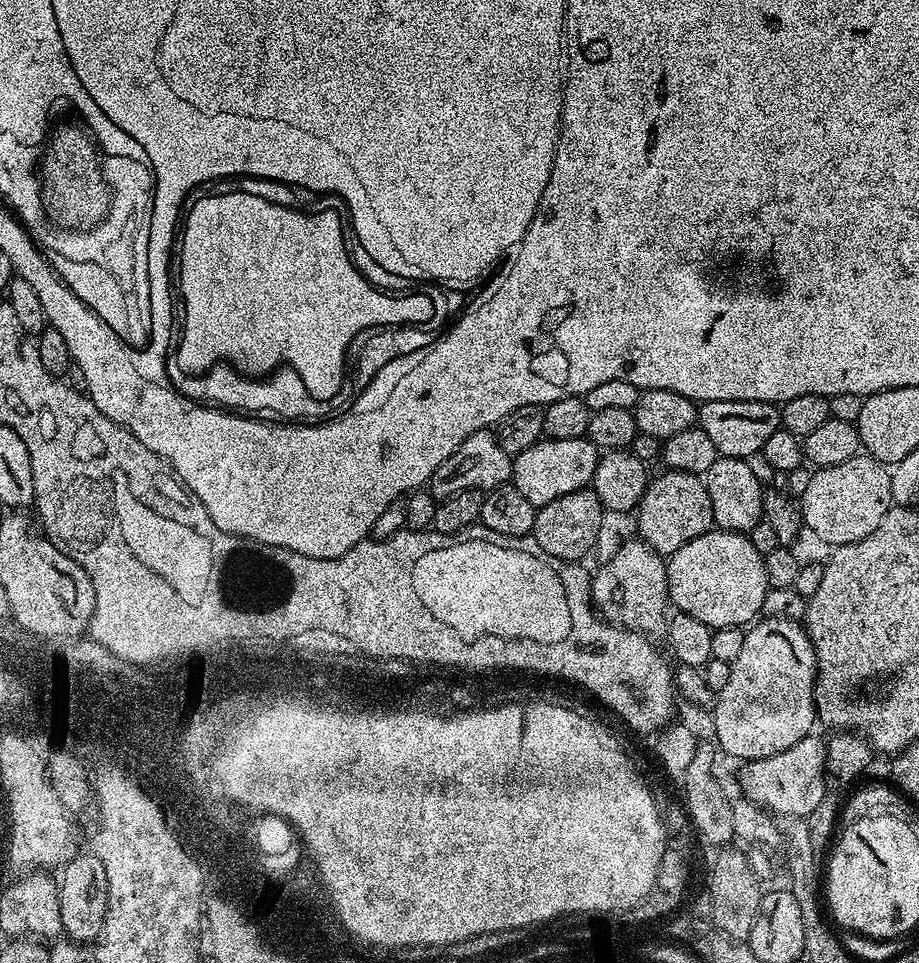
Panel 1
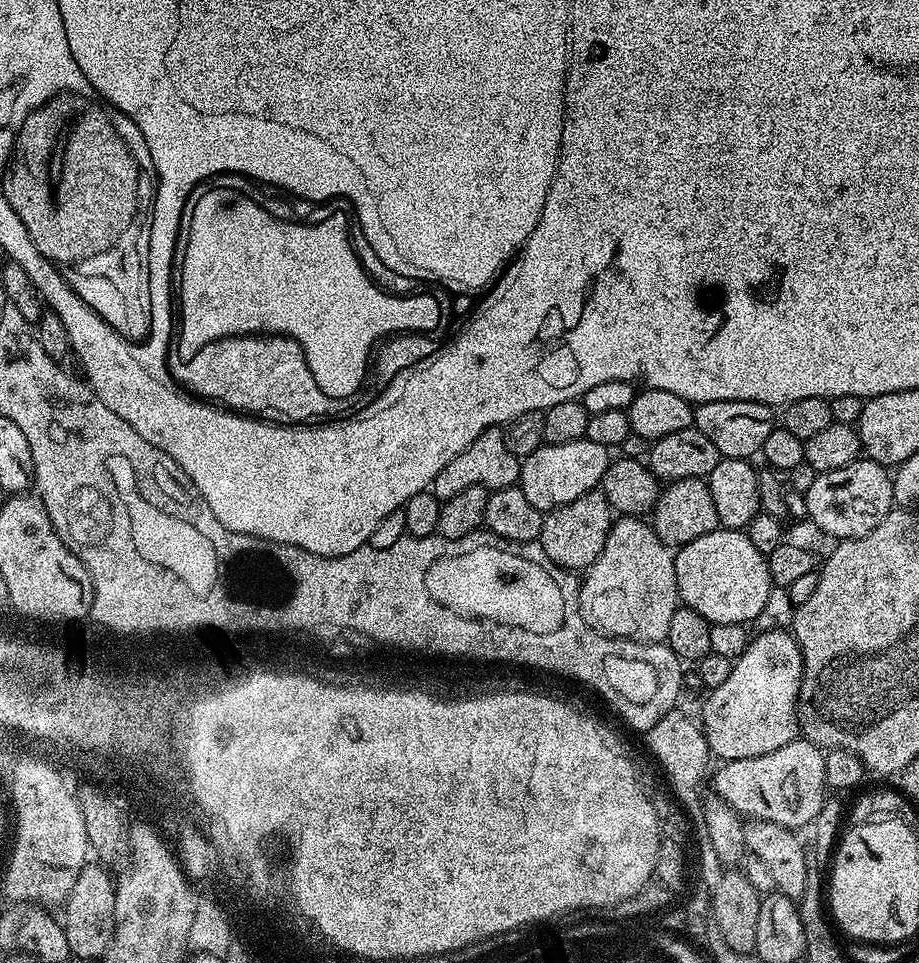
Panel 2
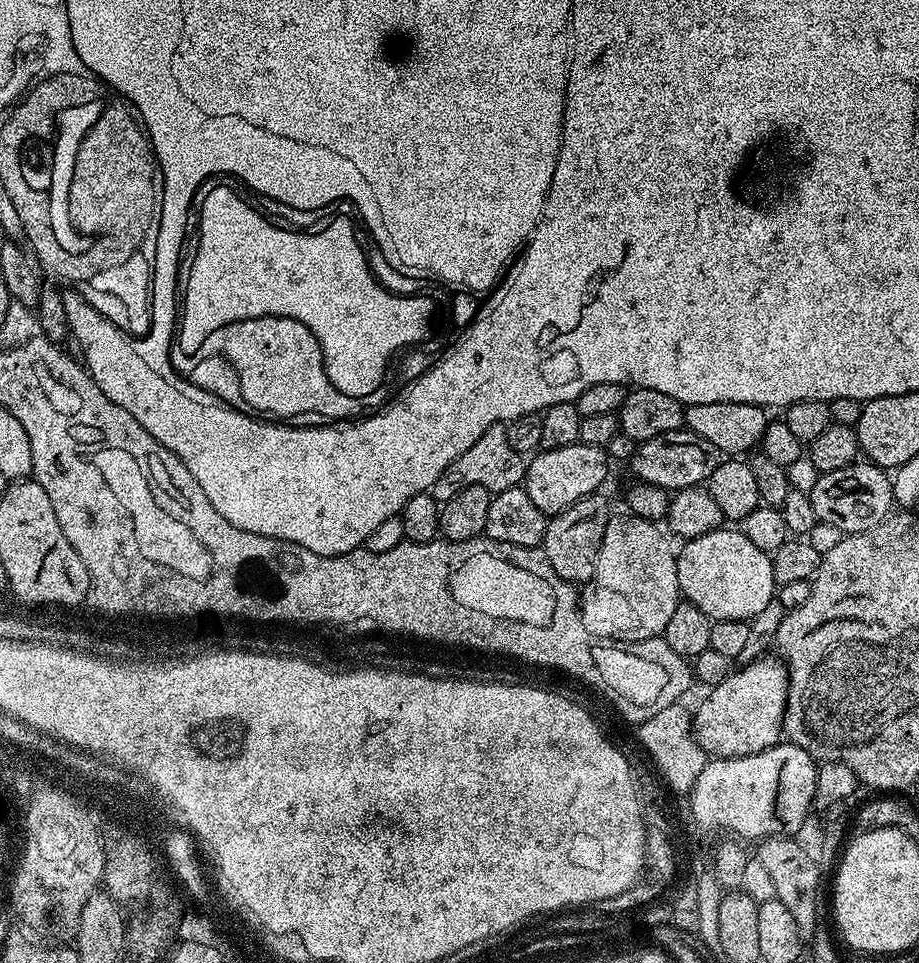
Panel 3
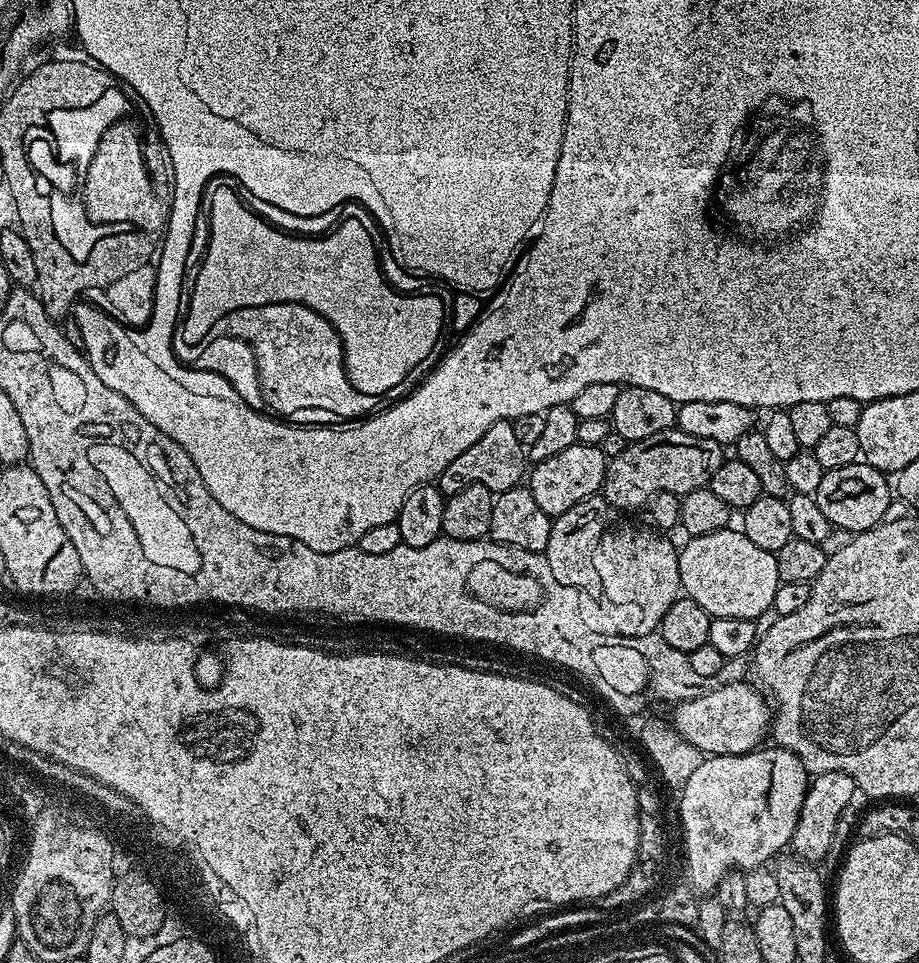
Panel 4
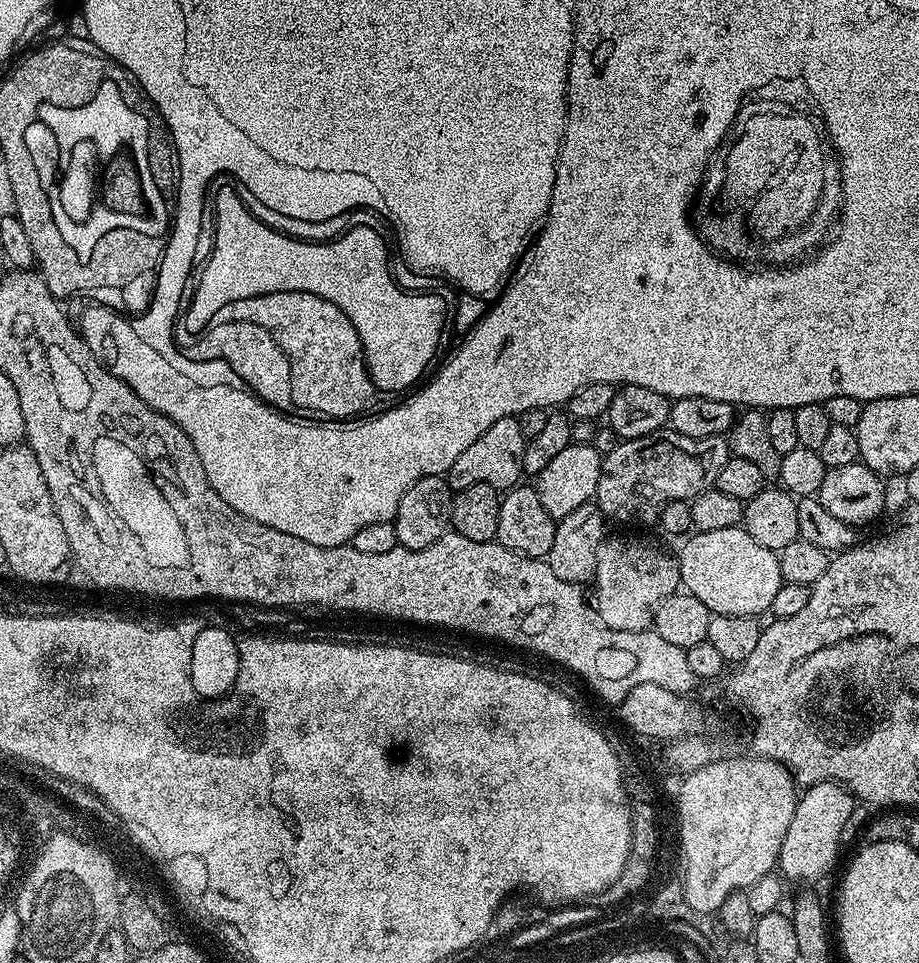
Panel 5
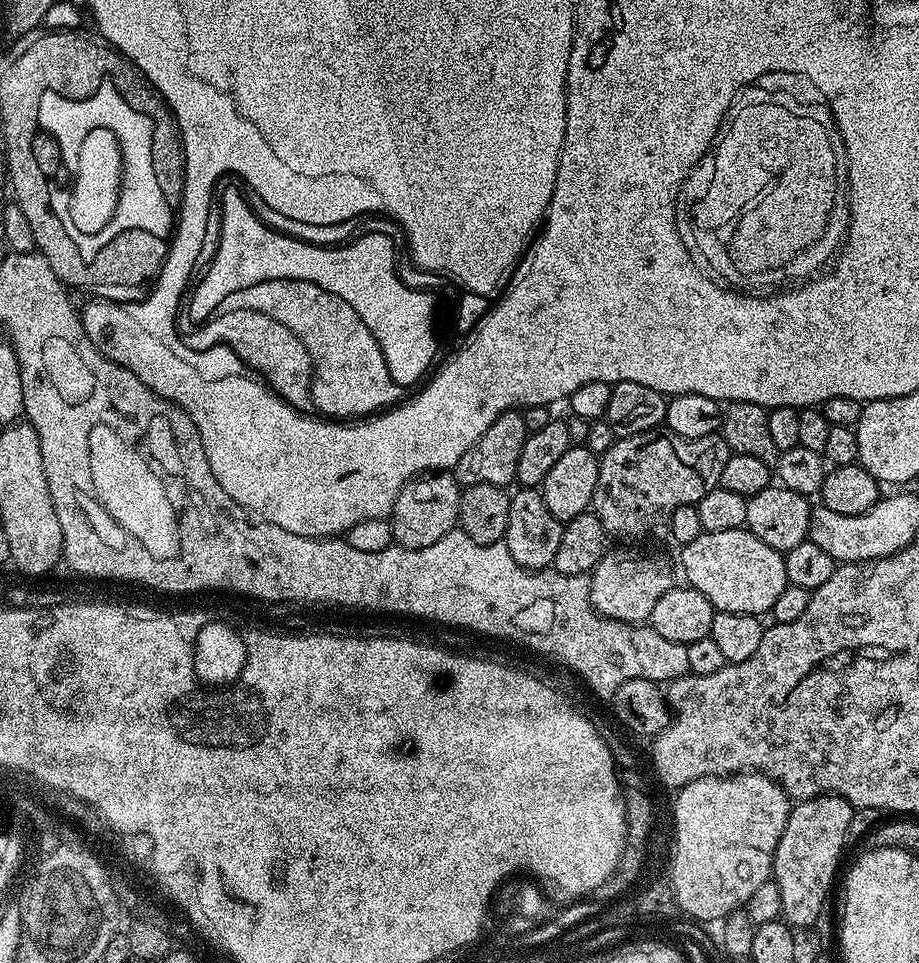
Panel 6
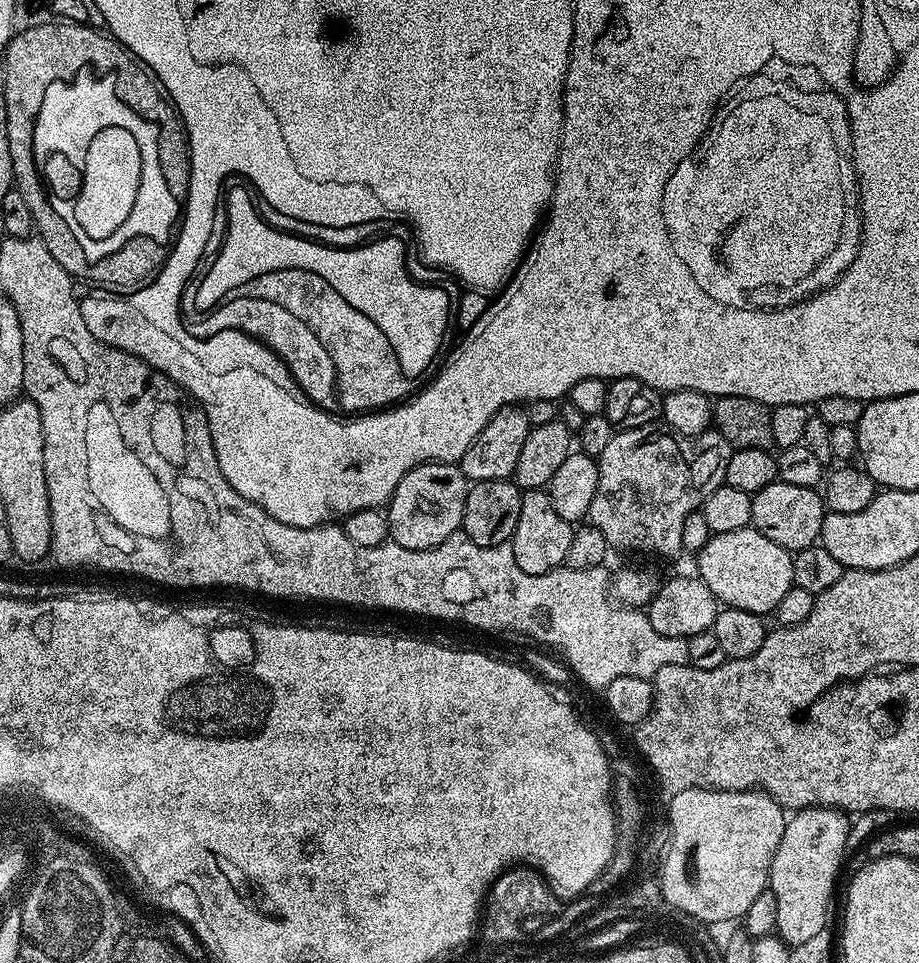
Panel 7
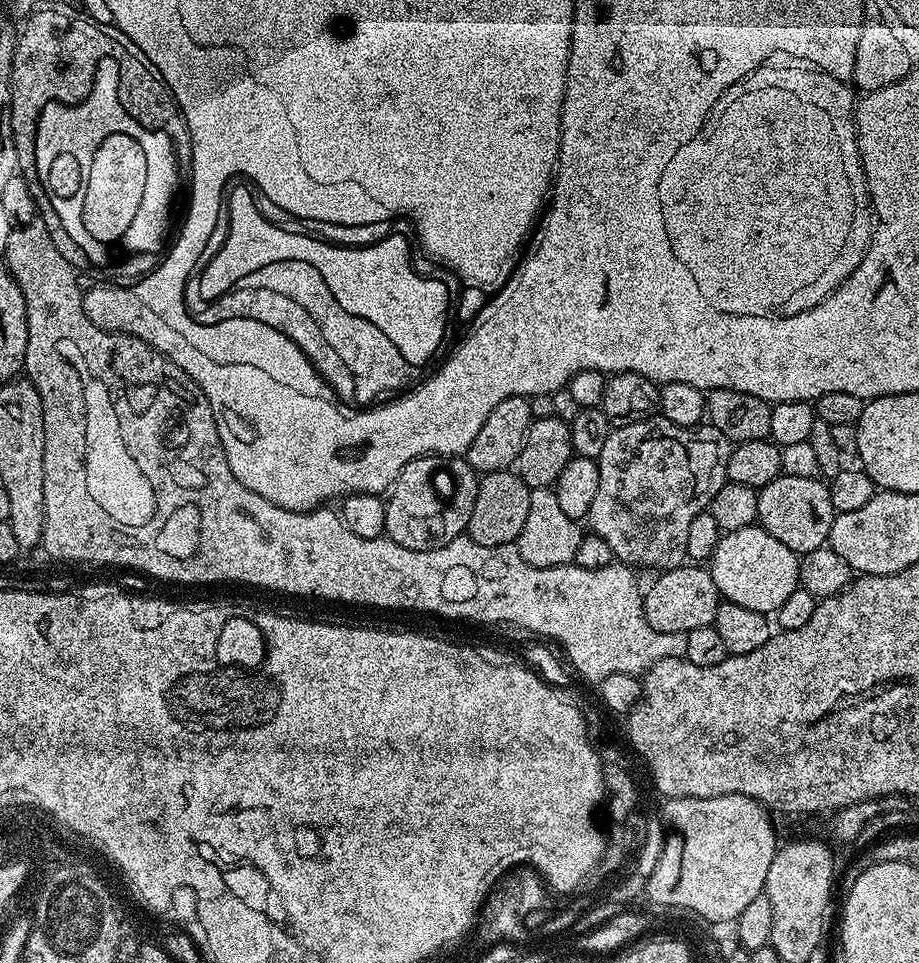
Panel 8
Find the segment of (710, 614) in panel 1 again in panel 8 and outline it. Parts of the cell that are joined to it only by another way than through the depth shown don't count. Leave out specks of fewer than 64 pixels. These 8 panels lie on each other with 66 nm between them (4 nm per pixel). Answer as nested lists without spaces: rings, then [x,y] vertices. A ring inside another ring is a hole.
[[[759,526],[723,533],[712,555],[710,571],[714,586],[718,586],[721,597],[727,603],[746,606],[746,610],[758,610],[765,614],[775,614],[778,606],[782,606],[782,602],[786,602],[786,598],[790,598],[790,594],[794,594],[794,590],[800,587],[800,556],[782,546],[778,538]]]

